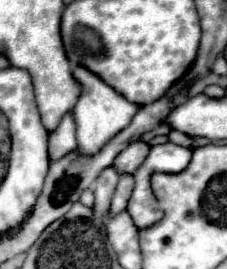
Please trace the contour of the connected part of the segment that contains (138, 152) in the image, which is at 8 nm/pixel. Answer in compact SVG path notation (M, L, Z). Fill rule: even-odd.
M135 141L117 155L117 159L113 161L113 167L119 173L133 173L143 163L147 153L149 153L149 145L145 141Z

